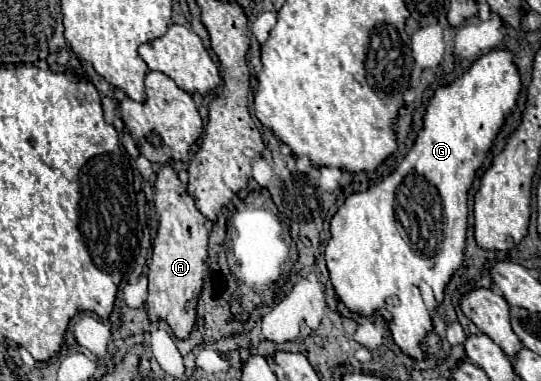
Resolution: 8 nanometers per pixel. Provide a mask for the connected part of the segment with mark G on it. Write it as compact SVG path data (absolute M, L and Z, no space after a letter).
M493 50L481 56L459 80L439 88L433 94L423 118L423 128L399 168L381 184L371 186L367 192L351 194L331 218L331 240L325 246L325 262L335 294L351 312L359 316L369 318L381 314L391 330L393 342L409 358L425 358L421 342L433 330L433 310L425 306L419 284L427 282L433 290L435 302L443 302L445 286L463 262L469 188L473 184L475 172L491 152L505 118L515 110L519 92L521 78L509 50Z

